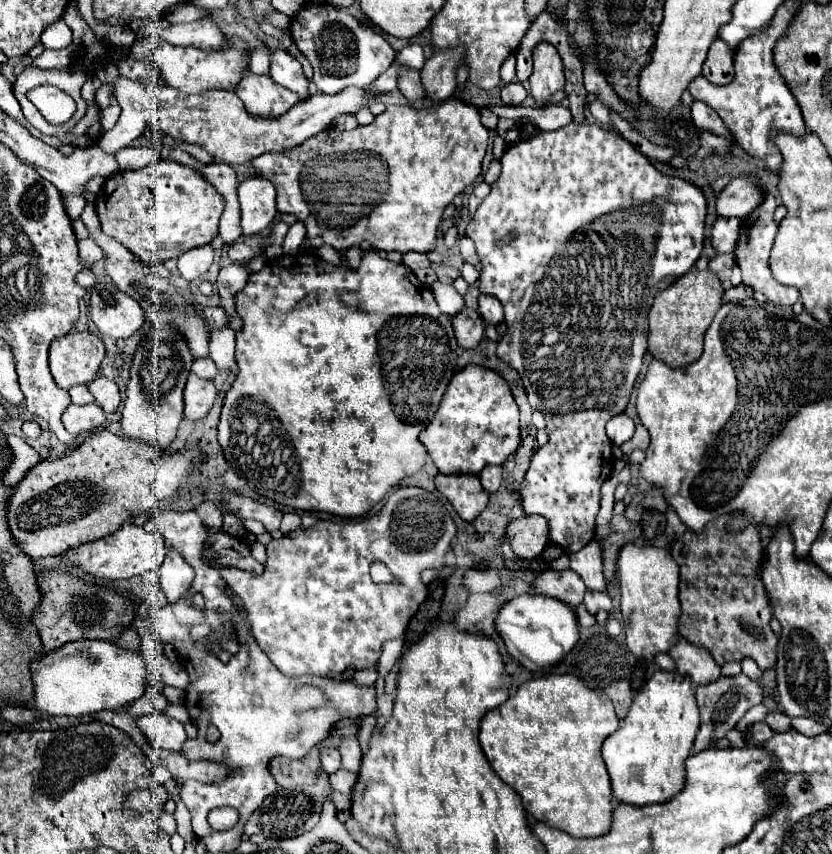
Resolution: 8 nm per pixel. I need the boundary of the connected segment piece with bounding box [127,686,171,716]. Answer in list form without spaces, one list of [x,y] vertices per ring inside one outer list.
[[[149,686],[145,690],[145,694],[139,700],[135,700],[135,704],[127,706],[127,710],[131,714],[135,714],[135,716],[147,716],[147,714],[153,714],[157,710],[165,710],[169,704],[171,702],[165,698],[165,694],[161,692],[161,688]]]

